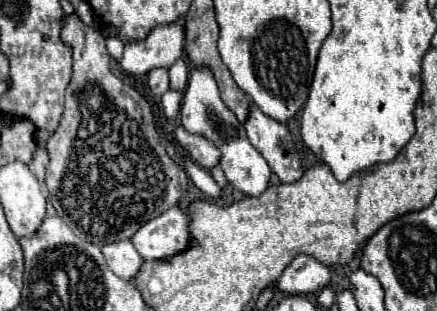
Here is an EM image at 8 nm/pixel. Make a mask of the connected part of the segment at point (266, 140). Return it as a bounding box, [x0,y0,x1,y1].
[245,105,303,183]

